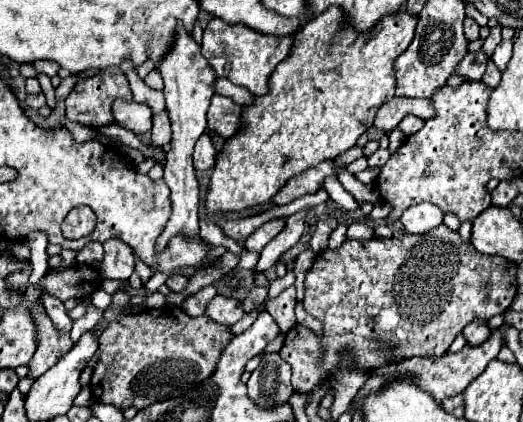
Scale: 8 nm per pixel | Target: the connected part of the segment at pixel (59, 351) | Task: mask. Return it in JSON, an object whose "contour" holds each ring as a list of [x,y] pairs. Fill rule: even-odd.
{"contour":[[[36,304],[30,310],[32,320],[36,322],[36,330],[38,330],[38,340],[36,340],[36,352],[32,356],[32,360],[28,362],[28,378],[40,378],[48,368],[52,368],[56,364],[56,360],[60,360],[66,352],[72,350],[74,342],[70,340],[68,332],[58,332],[52,324],[52,320],[46,316],[46,312]]]}

